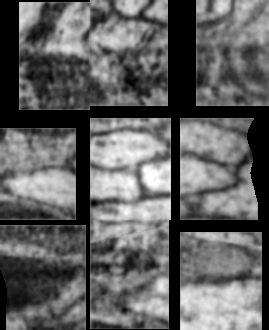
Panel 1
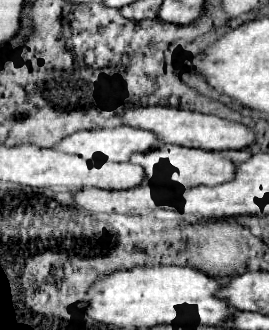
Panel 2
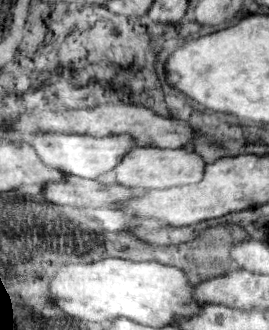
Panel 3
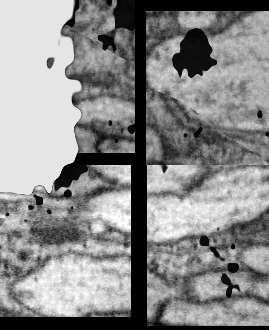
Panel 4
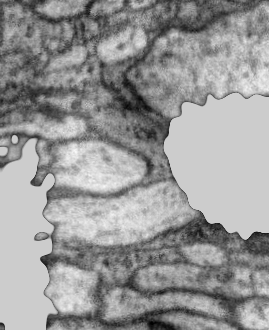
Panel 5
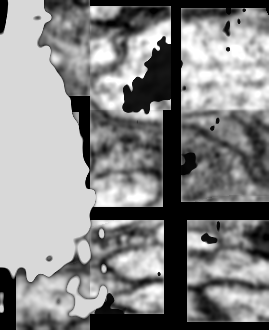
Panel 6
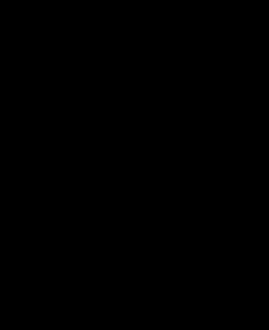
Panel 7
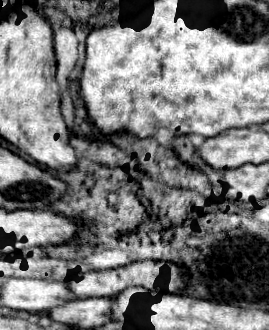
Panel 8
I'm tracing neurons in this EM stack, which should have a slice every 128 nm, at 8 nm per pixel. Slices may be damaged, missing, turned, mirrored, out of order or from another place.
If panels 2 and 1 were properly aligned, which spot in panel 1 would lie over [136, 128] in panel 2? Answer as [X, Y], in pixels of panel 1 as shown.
[113, 135]

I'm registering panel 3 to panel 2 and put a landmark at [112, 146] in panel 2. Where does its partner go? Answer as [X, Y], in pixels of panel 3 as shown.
[118, 153]

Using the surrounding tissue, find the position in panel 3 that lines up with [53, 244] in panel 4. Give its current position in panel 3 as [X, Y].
[47, 248]

